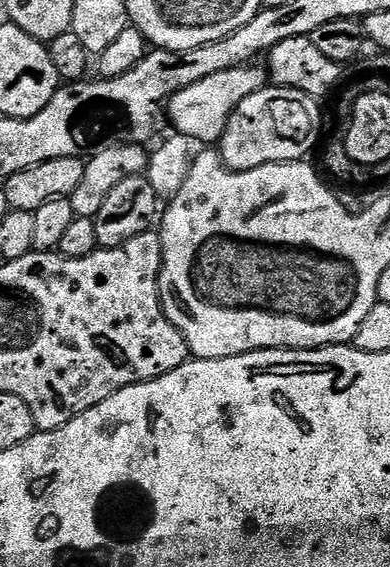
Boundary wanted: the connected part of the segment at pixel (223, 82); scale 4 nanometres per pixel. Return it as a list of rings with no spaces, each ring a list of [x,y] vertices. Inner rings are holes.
[[[243,65],[224,69],[220,73],[212,73],[212,77],[204,77],[196,81],[196,85],[188,85],[188,89],[177,91],[168,104],[168,119],[179,135],[198,145],[214,145],[221,140],[226,131],[232,113],[244,101],[244,97],[252,97],[260,89],[268,85],[268,75],[261,66]]]

